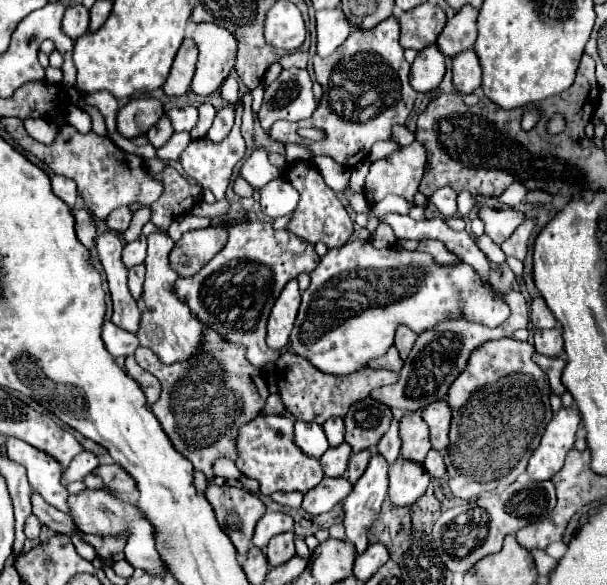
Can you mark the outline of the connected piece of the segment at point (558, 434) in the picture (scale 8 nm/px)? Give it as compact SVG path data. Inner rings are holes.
M561 408L553 414L539 448L529 458L527 474L531 480L549 480L555 472L561 470L567 452L573 448L579 424L581 416L575 408Z

